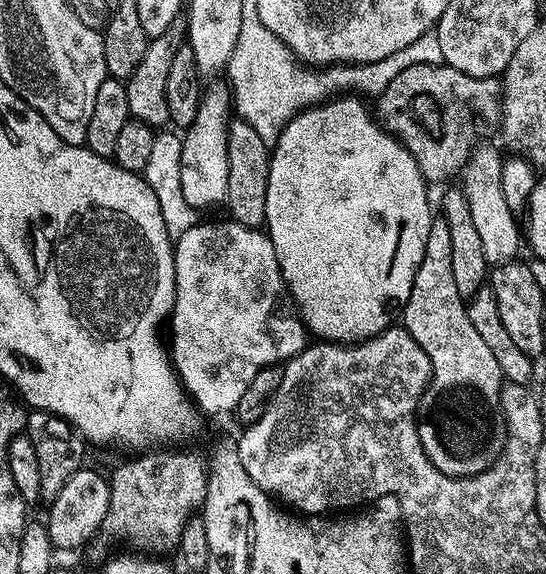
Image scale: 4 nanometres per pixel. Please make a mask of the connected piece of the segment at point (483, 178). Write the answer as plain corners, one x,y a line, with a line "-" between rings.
490,146
481,149
473,148
462,170
462,188
466,195
466,203
470,205
470,216
474,219
474,227
478,230
482,251
486,254
489,266
504,265
508,261
517,260
516,253
522,249
522,229
516,226
517,214
506,207
506,195
502,195
502,153

